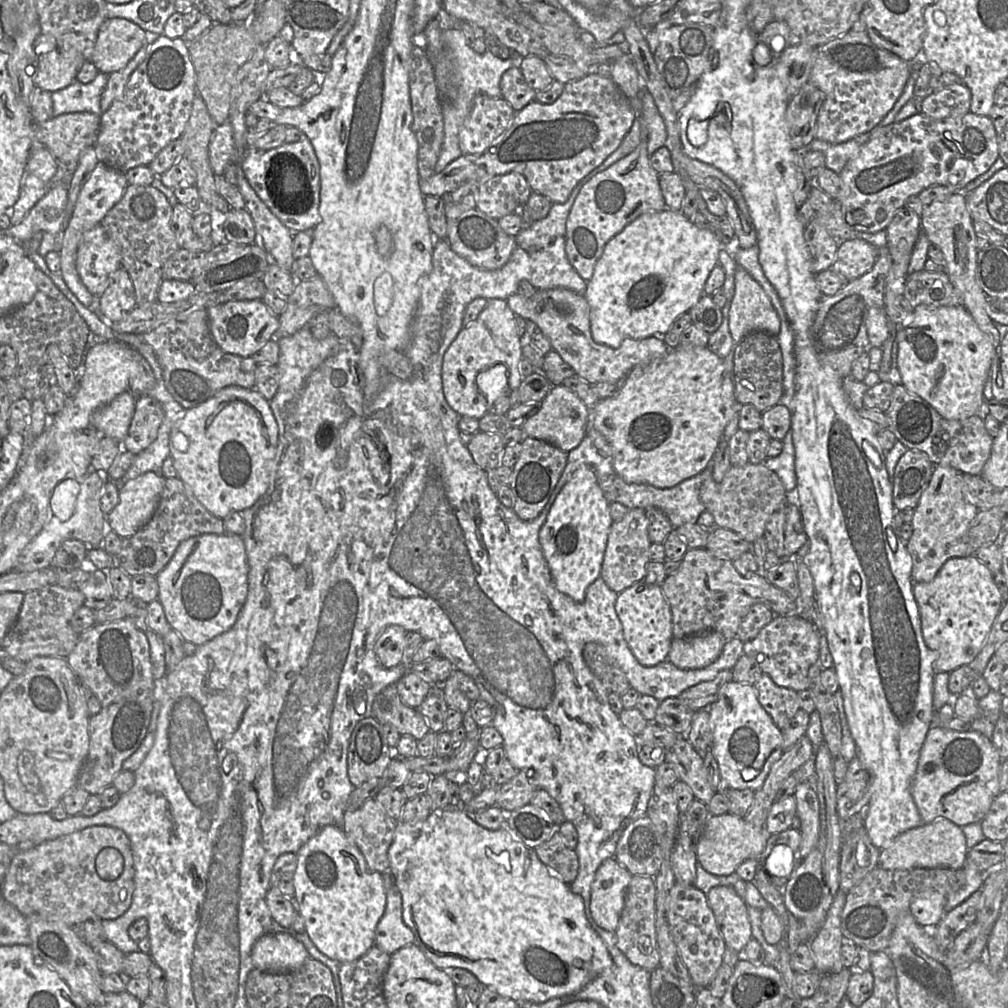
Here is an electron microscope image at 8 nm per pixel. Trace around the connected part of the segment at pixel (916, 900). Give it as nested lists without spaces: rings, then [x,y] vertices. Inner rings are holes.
[[[926,890],[912,899],[910,913],[919,925],[932,929],[945,915],[945,904],[945,895],[934,890]]]

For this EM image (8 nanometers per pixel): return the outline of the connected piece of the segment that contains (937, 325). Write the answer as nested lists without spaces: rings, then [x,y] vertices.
[[[919,305],[901,324],[897,332],[898,369],[902,386],[927,403],[947,420],[963,420],[977,415],[984,403],[984,386],[991,377],[993,344],[989,336],[981,331],[963,305],[928,307]]]

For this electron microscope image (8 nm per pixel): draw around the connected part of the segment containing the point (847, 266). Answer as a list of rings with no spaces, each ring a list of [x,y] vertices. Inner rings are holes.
[[[854,237],[839,241],[836,260],[831,269],[849,282],[871,270],[878,255],[879,249],[863,239]]]

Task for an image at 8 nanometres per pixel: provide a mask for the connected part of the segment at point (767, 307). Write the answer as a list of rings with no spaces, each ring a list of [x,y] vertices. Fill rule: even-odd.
[[[740,265],[735,270],[735,293],[729,309],[729,328],[735,344],[752,332],[777,336],[780,318],[761,285]]]

